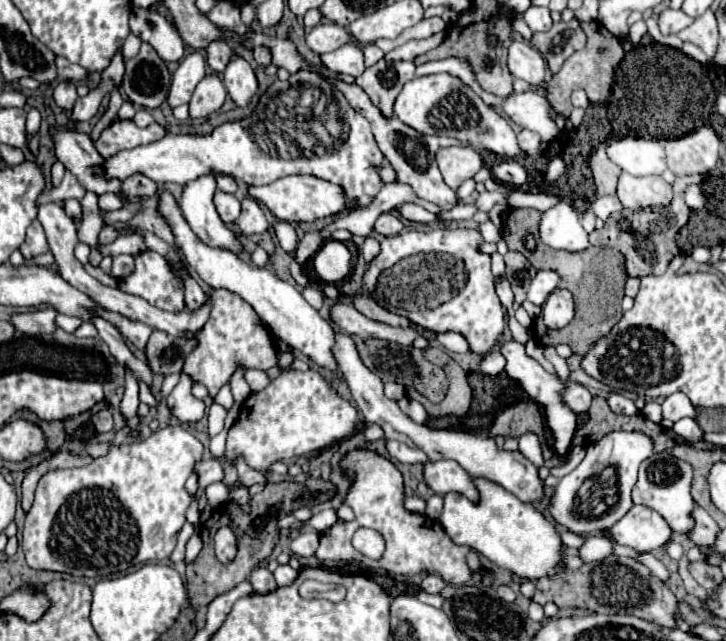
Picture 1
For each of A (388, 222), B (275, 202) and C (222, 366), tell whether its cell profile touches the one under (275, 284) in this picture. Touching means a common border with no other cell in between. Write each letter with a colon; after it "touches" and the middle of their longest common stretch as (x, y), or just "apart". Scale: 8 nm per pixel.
A: apart
B: apart
C: touches (251, 308)

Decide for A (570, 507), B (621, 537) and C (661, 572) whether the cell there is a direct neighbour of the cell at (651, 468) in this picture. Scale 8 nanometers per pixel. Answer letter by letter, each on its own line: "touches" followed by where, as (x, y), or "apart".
A: touches (637, 477)
B: touches (659, 514)
C: apart

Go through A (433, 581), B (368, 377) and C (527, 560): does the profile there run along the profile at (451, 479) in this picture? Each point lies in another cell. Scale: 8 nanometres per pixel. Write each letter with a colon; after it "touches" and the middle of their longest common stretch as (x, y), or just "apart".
A: apart
B: touches (457, 462)
C: touches (465, 495)

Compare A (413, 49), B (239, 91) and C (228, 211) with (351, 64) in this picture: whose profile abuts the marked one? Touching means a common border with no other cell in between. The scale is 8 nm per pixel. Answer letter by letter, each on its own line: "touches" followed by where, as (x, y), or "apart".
A: apart
B: apart
C: apart

